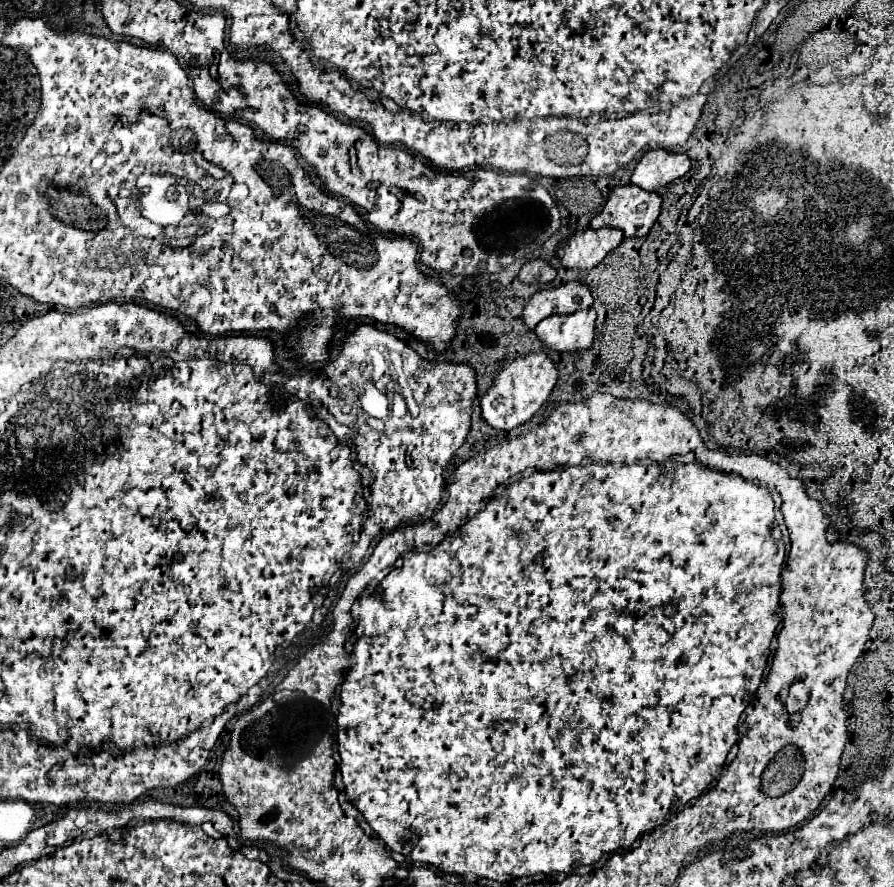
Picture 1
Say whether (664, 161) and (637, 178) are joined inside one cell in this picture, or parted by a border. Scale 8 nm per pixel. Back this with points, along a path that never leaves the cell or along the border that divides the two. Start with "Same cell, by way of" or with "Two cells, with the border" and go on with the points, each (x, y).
Same cell, by way of (650, 167)

